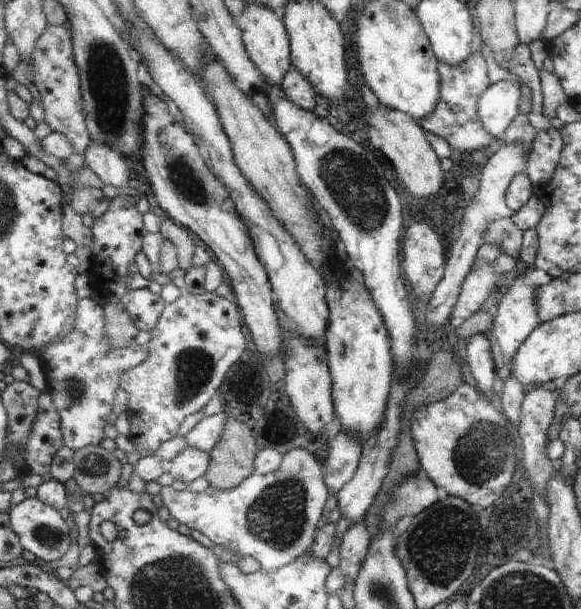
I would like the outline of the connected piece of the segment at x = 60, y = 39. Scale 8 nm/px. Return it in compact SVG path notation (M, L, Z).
M48 25L36 43L34 51L34 83L42 95L45 120L54 132L63 133L72 143L75 153L83 155L91 141L82 95L81 79L73 49L73 34L69 27Z

